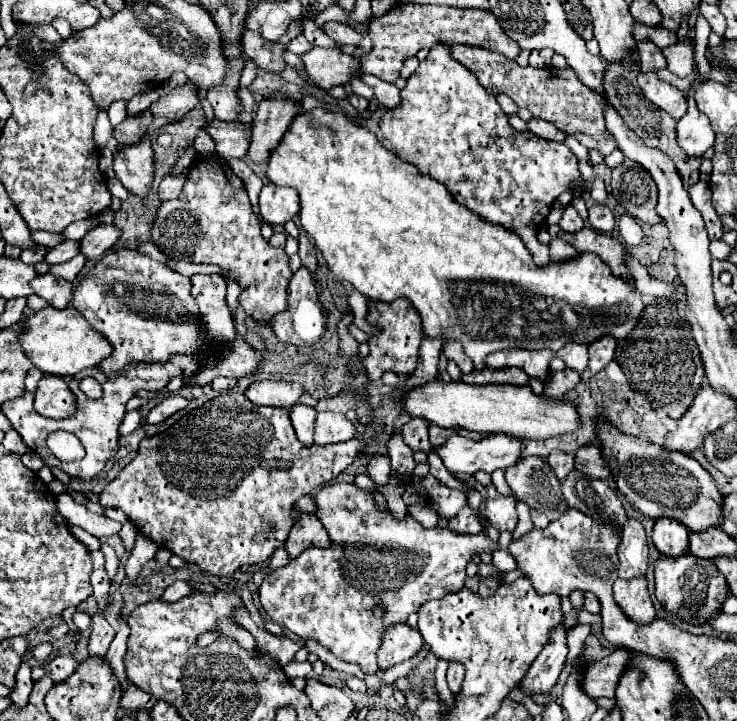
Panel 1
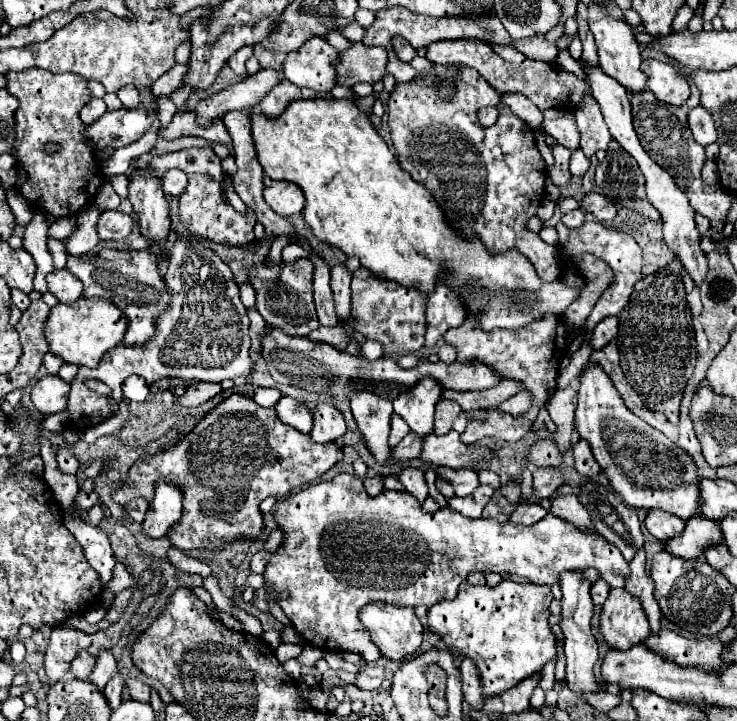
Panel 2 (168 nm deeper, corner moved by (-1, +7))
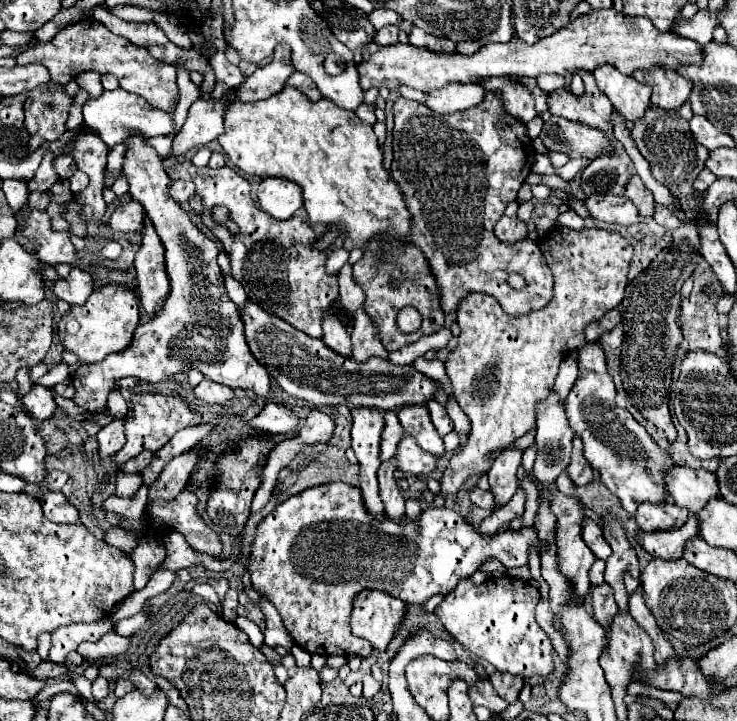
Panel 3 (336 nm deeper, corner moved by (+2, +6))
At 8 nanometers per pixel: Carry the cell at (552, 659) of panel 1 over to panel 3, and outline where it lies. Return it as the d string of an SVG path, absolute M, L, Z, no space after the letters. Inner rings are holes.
M493 673L491 683L493 683L497 695L503 697L505 701L509 701L509 703L515 703L519 691L523 689L523 679L521 677L511 677L507 673L505 675L503 673Z

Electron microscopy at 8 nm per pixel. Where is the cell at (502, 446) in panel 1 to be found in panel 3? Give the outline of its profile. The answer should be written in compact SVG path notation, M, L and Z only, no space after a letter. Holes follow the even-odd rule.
M409 435L401 437L397 445L397 453L393 457L397 461L399 471L413 473L413 475L429 475L435 469L435 461L437 461L435 457L431 457L431 453L417 447L415 439Z

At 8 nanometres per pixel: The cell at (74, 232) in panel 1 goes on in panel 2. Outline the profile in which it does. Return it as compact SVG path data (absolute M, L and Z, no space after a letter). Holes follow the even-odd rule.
M70 216L70 218L58 218L50 224L48 228L48 238L56 238L56 240L68 240L68 236L72 234L74 230L74 224L76 220Z

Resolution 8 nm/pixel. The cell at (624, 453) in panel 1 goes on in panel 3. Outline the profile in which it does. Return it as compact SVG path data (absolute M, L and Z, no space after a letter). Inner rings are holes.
M587 341L579 353L579 377L565 399L565 413L575 435L583 439L585 457L593 469L601 473L605 487L619 497L621 507L633 515L639 503L665 501L663 471L673 459L653 443L649 433L631 417L627 409L615 405L615 385L605 367L605 355L599 341Z

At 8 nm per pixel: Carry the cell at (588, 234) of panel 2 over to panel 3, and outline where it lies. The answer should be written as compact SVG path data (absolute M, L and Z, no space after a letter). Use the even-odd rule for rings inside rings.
M553 227L547 235L537 239L537 243L555 281L551 305L525 315L509 315L501 309L495 297L487 293L473 293L465 297L465 301L461 301L461 305L457 307L457 323L461 327L461 335L459 345L449 353L445 361L445 373L451 381L455 401L471 421L471 431L465 447L453 453L449 467L443 471L443 477L439 481L441 497L455 495L469 477L489 473L489 455L495 451L503 451L509 443L535 427L535 405L549 395L559 371L559 363L569 351L585 345L583 327L591 321L599 321L607 311L615 309L625 295L633 247L623 235L601 229L573 231Z

